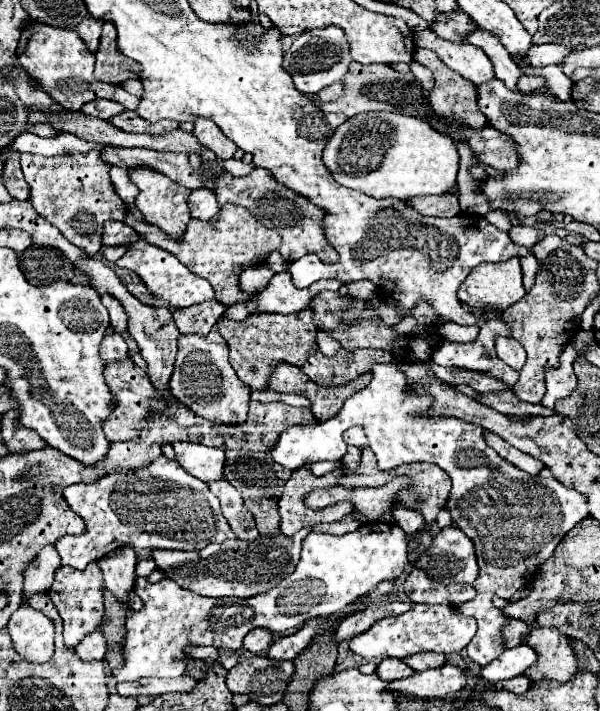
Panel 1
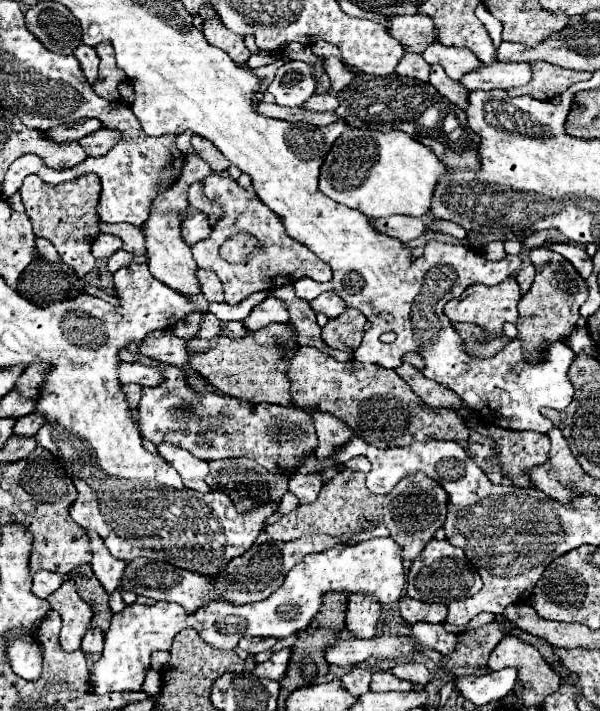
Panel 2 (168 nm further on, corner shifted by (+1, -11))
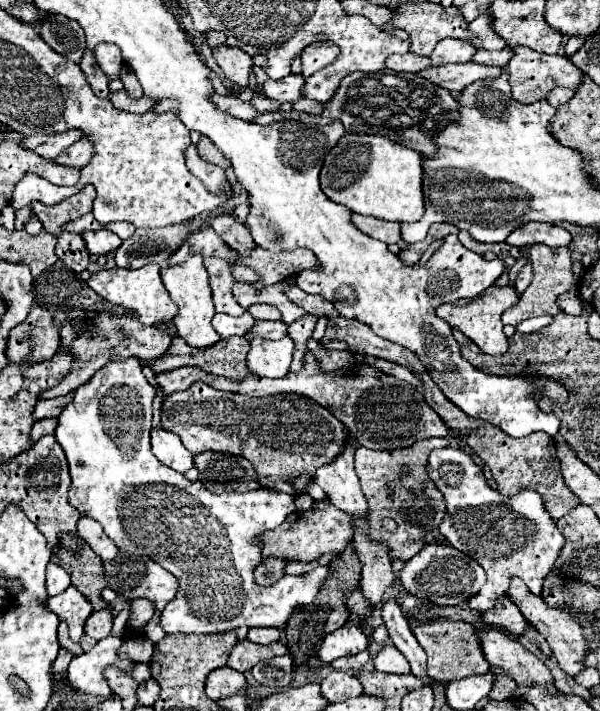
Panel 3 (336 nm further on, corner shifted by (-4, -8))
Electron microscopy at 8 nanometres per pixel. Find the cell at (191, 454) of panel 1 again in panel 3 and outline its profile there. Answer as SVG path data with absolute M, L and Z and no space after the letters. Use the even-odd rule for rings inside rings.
M152 429L152 453L168 467L186 473L194 467L194 455L184 449L180 437L176 433L164 429Z

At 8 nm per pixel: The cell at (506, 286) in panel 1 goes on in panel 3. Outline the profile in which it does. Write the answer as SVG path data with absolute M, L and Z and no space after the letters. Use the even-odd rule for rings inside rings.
M492 285L488 287L482 295L474 297L474 299L468 299L468 301L458 301L458 303L444 303L438 307L438 317L446 319L454 329L460 329L464 335L468 335L468 339L472 339L484 353L488 355L500 355L500 353L506 353L508 349L508 339L502 331L502 321L500 321L500 315L508 309L508 307L514 307L518 303L518 293L512 285L504 285L504 287L498 287L498 285Z

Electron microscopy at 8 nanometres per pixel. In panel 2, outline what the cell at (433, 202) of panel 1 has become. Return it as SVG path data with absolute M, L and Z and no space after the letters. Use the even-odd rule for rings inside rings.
M425 214L421 218L387 216L387 218L379 218L379 220L369 220L369 224L377 232L383 232L385 236L391 236L391 238L407 244L407 242L415 240L417 236L421 236L425 232L425 226L433 224L433 220L431 220L431 214Z

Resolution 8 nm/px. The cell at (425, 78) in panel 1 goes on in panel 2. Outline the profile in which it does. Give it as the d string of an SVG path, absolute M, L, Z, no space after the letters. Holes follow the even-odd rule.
M405 54L401 58L401 62L397 64L395 72L399 76L407 76L407 78L417 78L417 80L423 80L427 82L429 80L429 64L419 56L419 54Z

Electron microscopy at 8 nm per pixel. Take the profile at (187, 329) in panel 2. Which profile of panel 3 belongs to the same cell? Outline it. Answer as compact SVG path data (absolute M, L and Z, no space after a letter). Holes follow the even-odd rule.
M194 255L192 259L184 261L184 263L164 267L160 273L162 273L162 281L164 281L172 301L180 309L176 319L174 319L178 335L184 337L186 343L192 345L192 347L208 347L208 345L220 341L220 335L214 331L214 327L210 323L216 309L214 309L214 303L212 303L212 289L210 289L210 281L208 281L208 271L202 265L202 257Z

